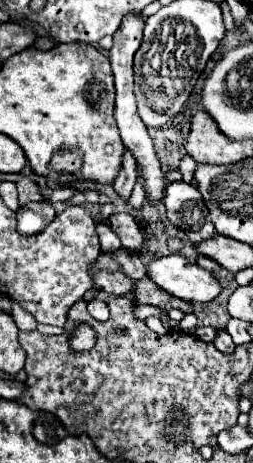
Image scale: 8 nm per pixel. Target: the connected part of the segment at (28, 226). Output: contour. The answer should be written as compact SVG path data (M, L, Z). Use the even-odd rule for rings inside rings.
M48 201L40 203L26 203L18 209L16 221L18 221L18 231L20 235L38 235L44 231L46 225L50 225L56 217L56 209Z

